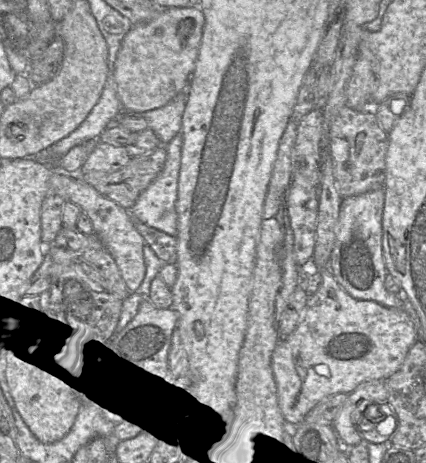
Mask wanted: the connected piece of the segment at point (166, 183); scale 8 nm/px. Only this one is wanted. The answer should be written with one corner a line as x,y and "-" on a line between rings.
177,134
165,147
166,160
164,168
158,177
138,197
136,203
129,211
132,217
141,223
161,231
171,237
177,238
178,217
176,213
176,201
178,198
178,179
181,164
183,138

